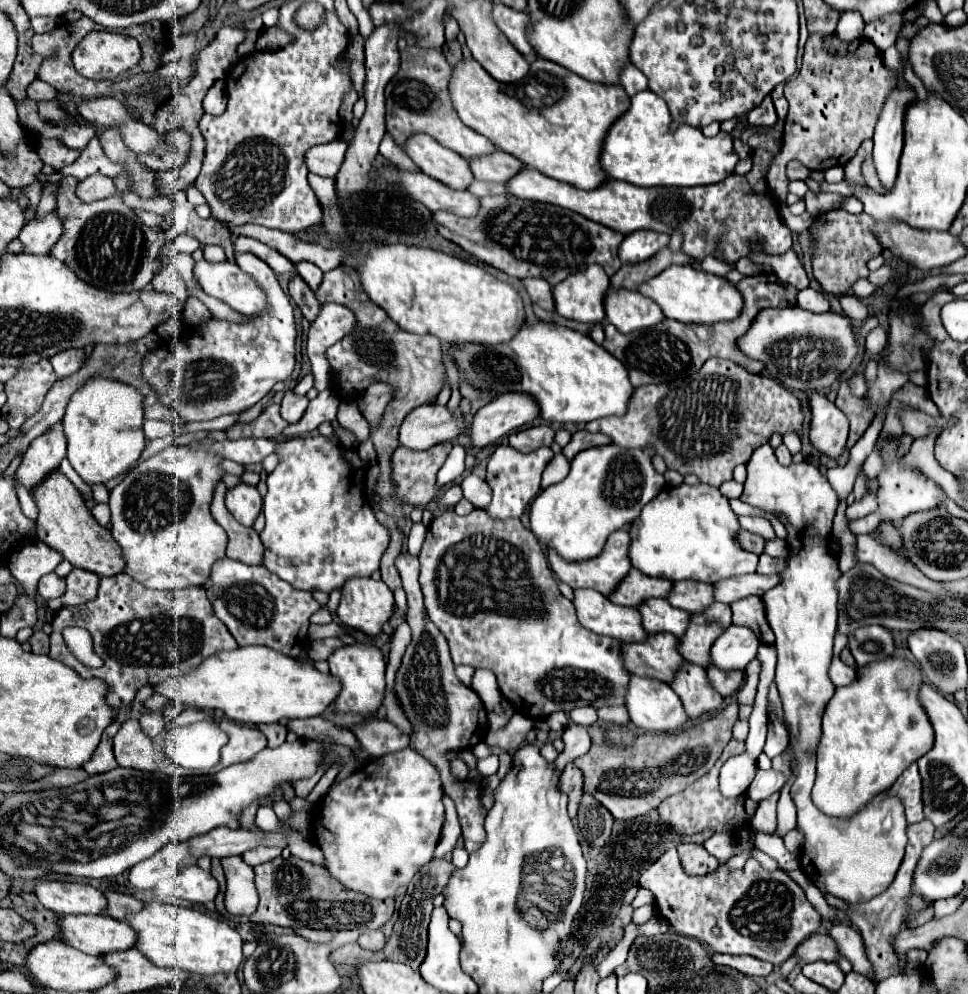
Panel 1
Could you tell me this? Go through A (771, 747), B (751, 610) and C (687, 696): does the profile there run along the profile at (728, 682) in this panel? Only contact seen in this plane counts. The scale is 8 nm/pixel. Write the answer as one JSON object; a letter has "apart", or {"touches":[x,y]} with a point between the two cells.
{"A":"apart","B":"apart","C":{"touches":[713,686]}}

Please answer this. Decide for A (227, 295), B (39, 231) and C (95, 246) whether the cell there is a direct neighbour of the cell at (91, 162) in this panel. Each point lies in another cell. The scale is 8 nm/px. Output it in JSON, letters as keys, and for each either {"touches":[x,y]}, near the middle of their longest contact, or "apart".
{"A":"apart","B":"apart","C":{"touches":[71,176]}}

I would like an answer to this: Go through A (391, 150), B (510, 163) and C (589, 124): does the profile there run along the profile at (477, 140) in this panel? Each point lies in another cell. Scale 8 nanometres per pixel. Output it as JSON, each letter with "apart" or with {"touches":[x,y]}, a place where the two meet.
{"A":{"touches":[393,140]},"B":{"touches":[482,156]},"C":{"touches":[461,119]}}

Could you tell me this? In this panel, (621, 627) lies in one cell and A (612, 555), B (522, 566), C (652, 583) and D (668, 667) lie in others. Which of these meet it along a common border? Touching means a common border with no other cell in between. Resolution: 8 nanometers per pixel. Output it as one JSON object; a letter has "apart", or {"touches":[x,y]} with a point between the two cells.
{"A":{"touches":[593,590]},"B":{"touches":[588,628]},"C":{"touches":[621,605]},"D":{"touches":[635,642]}}

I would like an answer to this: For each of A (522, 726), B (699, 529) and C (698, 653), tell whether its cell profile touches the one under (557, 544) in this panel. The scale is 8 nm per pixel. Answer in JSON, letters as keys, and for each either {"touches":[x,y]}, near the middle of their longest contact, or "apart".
{"A":"apart","B":{"touches":[648,502]},"C":"apart"}

